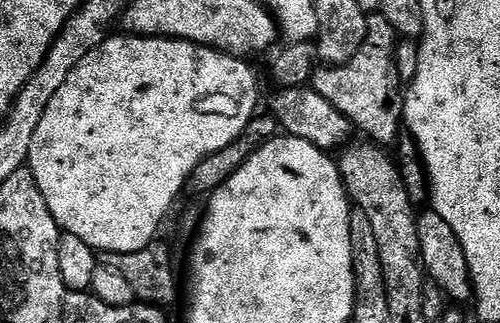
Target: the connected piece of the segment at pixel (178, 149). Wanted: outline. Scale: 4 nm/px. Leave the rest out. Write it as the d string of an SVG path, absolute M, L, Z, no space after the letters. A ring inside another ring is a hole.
M107 36L96 51L88 51L80 63L64 79L64 87L52 95L52 103L48 103L48 111L40 119L40 127L36 127L36 135L32 135L30 160L28 168L36 179L36 187L40 187L40 195L44 195L44 203L48 203L48 211L56 219L62 233L76 235L76 239L84 239L88 247L102 253L131 253L148 247L155 240L158 228L166 217L166 212L174 205L174 200L187 188L192 171L208 155L228 147L248 127L248 123L259 112L258 81L249 69L247 62L240 57L230 57L219 49L209 49L191 41L177 41L171 37L122 37Z

